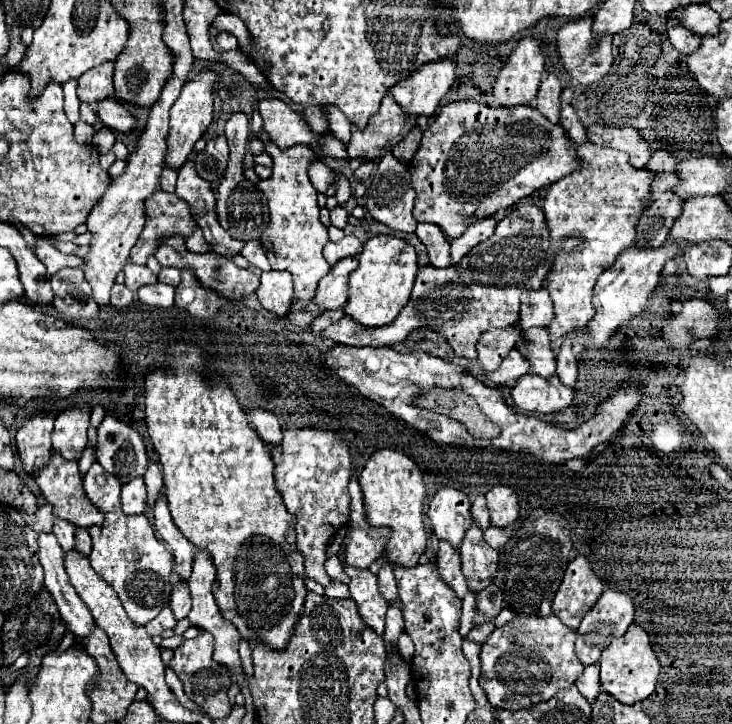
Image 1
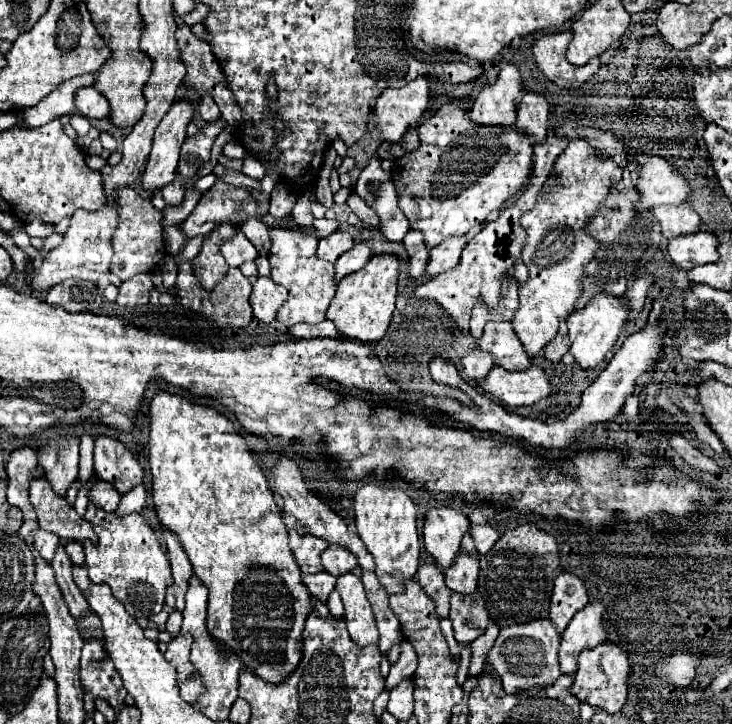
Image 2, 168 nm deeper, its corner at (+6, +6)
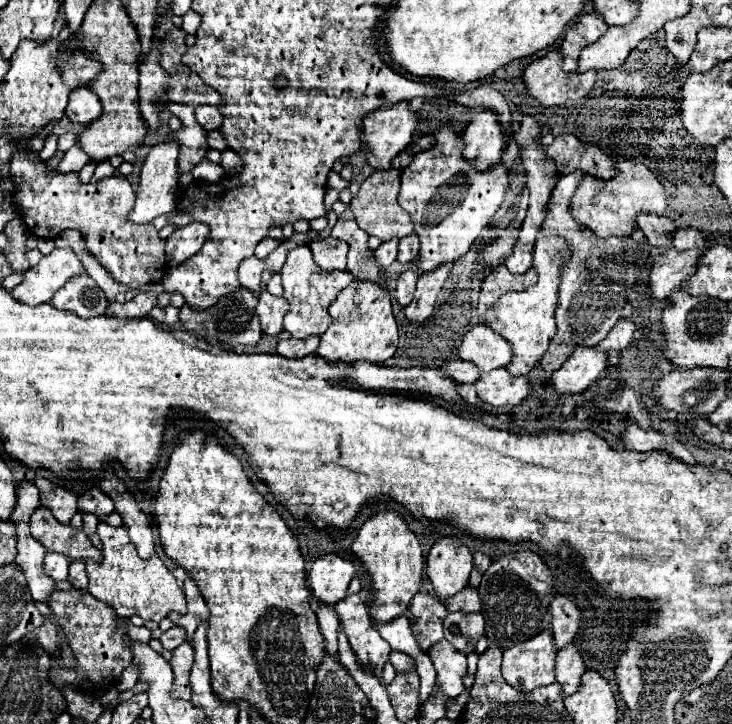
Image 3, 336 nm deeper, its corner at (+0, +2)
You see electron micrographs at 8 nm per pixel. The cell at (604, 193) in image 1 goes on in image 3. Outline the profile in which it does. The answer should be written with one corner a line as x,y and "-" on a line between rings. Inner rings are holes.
542,228
538,230
538,240
534,244
534,260
532,268
538,272
536,286
530,286
528,290
520,294
508,294
510,302
504,302
504,296
496,302
492,310
486,312
484,324
490,326
494,332
502,334
514,350
514,360
510,362
508,370
514,376
528,374
534,364
544,356
548,350
548,344
552,336
556,334
556,304
558,304
558,286
560,286
560,272
564,270
564,264
572,258
572,250
568,250
568,242
560,236
542,236

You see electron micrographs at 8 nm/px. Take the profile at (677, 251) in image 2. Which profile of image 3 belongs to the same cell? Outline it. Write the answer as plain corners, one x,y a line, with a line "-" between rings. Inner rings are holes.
680,228
680,230
674,232
672,246
674,246
676,250
680,250
680,252
696,248
696,250
700,250
700,252
704,254
704,252
706,252
706,238
704,238
704,234
702,234
700,230
696,230
696,228

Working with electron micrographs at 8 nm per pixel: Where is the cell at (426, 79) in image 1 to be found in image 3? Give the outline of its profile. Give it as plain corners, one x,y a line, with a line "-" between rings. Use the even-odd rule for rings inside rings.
398,102
390,108
378,108
364,116
364,142
372,156
366,156
368,164
376,170
388,170
394,156
398,156
410,142
418,126
418,112
410,108
410,102

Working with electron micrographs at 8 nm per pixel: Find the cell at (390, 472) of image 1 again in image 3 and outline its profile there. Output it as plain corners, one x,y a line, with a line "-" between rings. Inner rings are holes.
380,510
372,514
358,530
356,540
352,542
352,552
366,564
374,588
378,590
374,606
370,606
372,620
388,622
400,616
408,608
416,592
420,590
422,572
424,572
424,556
420,542
416,534
408,528
404,516
394,510

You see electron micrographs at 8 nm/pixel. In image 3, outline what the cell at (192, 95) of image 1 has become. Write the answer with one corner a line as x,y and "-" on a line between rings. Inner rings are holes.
168,140
164,144
152,146
146,162
142,164
138,192
136,192
136,206
128,216
134,224
152,222
156,216
168,214
176,208
176,200
178,200
178,194
176,194
178,192
178,150
180,150
180,144
176,140

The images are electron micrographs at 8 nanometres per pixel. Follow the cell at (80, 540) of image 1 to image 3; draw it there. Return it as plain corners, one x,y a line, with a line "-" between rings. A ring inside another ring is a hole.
82,560
70,562
70,576
68,580
72,582
74,588
86,588
88,586
88,576
86,576
86,564

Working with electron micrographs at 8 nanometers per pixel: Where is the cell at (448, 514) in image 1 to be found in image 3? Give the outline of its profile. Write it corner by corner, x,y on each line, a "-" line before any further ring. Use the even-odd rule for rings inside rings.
442,536
434,542
426,558
426,574
440,600
454,596
468,584
472,572
472,552
456,536

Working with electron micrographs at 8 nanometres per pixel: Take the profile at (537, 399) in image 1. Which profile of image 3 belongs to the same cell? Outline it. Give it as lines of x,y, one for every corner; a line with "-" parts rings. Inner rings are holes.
506,368
492,370
488,374
482,374
480,380
474,384
478,398
484,402
500,408
500,406
518,406
528,396
528,390
524,390
526,376
512,376

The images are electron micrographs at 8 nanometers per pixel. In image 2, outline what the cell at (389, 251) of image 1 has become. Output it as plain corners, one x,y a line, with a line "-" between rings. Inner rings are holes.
374,256
366,268
352,272
338,282
338,290
328,306
326,318
334,322
340,338
358,340
364,344
374,344
384,338
394,312
398,266
400,260
396,256

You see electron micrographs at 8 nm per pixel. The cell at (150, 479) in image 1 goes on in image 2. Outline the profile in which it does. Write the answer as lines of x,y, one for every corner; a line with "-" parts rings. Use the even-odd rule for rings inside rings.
140,484
138,488
132,490
132,494
124,494
124,496
120,498
120,504
118,504
116,514
118,514
118,516
126,516
126,514
130,514
130,512
140,512
142,506
144,506
144,500
146,500
146,490
144,490
144,486

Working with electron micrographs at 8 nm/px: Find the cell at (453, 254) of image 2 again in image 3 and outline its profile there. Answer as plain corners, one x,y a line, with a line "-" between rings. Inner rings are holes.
444,264
444,268
434,268
432,272
420,274
416,292
414,292
414,300
404,308
404,314
408,320
422,322
432,314
436,296
442,288
442,278
446,278
450,270
452,270
452,264

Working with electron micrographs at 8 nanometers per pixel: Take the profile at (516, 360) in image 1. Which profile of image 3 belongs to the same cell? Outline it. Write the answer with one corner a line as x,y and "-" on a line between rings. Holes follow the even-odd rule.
452,360
442,366
442,370
448,372
458,384
474,384
482,374
474,364
468,364
466,360

